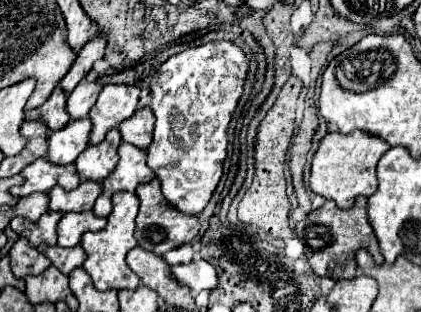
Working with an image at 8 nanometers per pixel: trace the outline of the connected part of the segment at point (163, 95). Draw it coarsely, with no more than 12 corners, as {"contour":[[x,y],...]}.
{"contour":[[219,39],[151,81],[149,167],[199,215],[221,181],[249,59]]}

